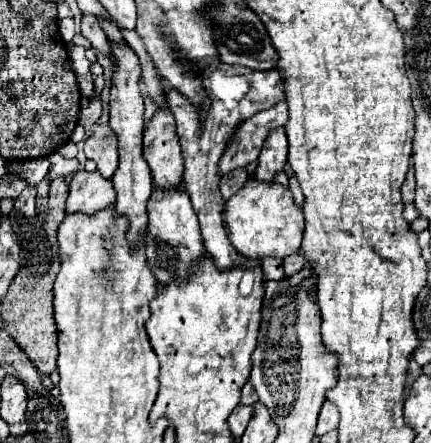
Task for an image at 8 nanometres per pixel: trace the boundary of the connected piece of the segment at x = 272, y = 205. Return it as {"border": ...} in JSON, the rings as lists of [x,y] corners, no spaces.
{"border":[[[248,180],[224,206],[224,224],[232,246],[246,258],[286,258],[296,254],[302,246],[304,214],[292,200],[286,186],[276,182]]]}

